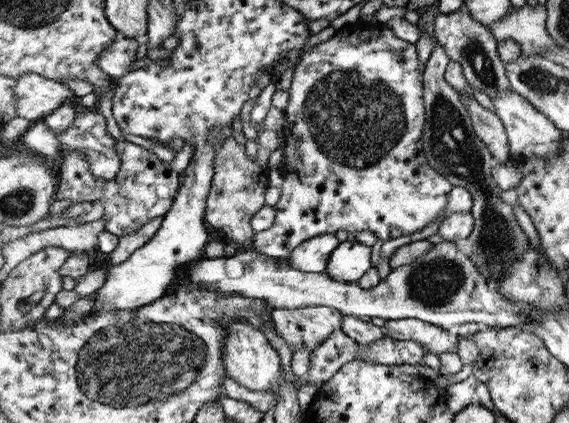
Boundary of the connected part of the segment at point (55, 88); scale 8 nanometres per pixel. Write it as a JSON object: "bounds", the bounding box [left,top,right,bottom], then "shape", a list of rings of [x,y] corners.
{"bounds":[17,73,75,126],"shape":[[[40,73],[23,75],[17,84],[19,126],[45,121],[73,97],[75,91],[64,82]]]}

